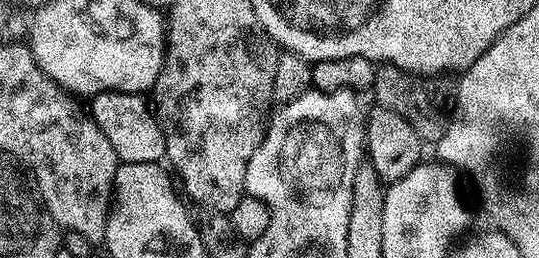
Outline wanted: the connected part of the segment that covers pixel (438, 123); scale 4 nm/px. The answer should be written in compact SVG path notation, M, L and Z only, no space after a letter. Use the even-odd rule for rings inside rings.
M381 64L377 66L371 94L377 97L376 105L391 108L391 112L399 112L399 116L403 116L403 120L415 128L422 143L436 144L447 132L453 106L457 102L457 87L454 79L449 78L452 77L412 74L410 70L398 66Z

